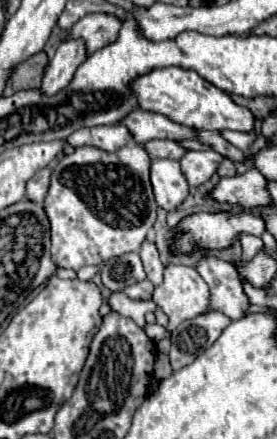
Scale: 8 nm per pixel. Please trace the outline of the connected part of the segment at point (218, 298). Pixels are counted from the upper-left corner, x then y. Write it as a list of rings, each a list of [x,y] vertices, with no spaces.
[[[207,255],[199,261],[197,271],[211,289],[211,311],[221,309],[221,313],[225,313],[231,319],[245,315],[249,301],[245,293],[241,293],[239,273],[233,263]]]

